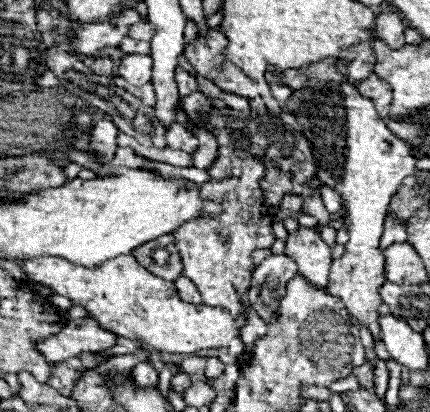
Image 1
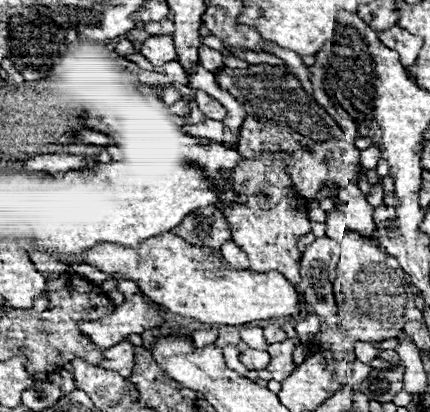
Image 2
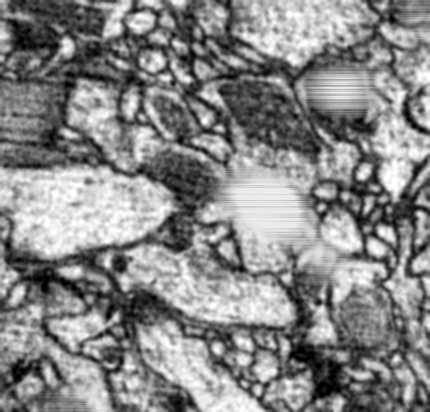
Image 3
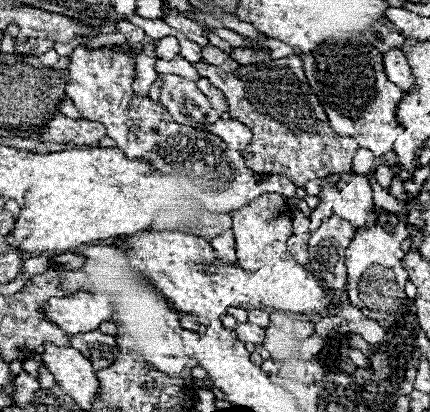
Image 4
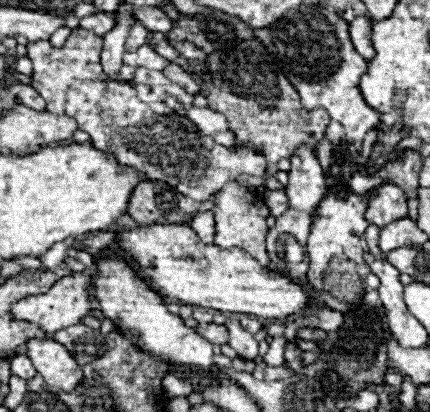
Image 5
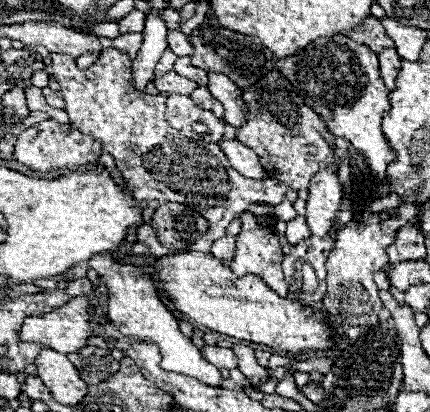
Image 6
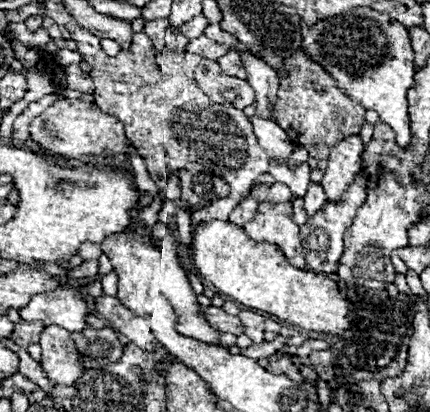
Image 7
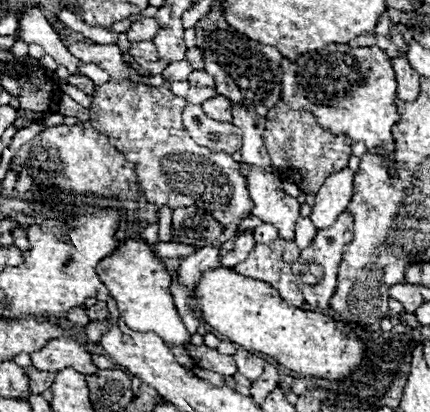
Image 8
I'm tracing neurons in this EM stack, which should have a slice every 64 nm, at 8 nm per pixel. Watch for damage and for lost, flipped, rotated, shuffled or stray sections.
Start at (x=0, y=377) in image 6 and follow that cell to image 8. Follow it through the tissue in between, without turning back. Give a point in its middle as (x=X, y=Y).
(x=12, y=410)

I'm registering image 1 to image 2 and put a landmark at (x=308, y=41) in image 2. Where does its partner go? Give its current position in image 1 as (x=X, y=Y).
(x=286, y=54)

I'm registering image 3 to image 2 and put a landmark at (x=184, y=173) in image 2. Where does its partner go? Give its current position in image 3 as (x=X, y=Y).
(x=170, y=181)

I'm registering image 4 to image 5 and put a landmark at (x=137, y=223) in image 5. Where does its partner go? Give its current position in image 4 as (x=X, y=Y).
(x=158, y=234)

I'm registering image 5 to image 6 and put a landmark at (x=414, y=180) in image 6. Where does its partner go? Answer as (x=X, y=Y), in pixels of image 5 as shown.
(x=392, y=143)

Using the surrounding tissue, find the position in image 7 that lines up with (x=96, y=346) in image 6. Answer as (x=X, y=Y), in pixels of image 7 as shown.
(x=102, y=327)

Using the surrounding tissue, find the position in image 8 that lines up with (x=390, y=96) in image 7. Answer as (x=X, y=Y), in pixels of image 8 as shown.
(x=377, y=131)

